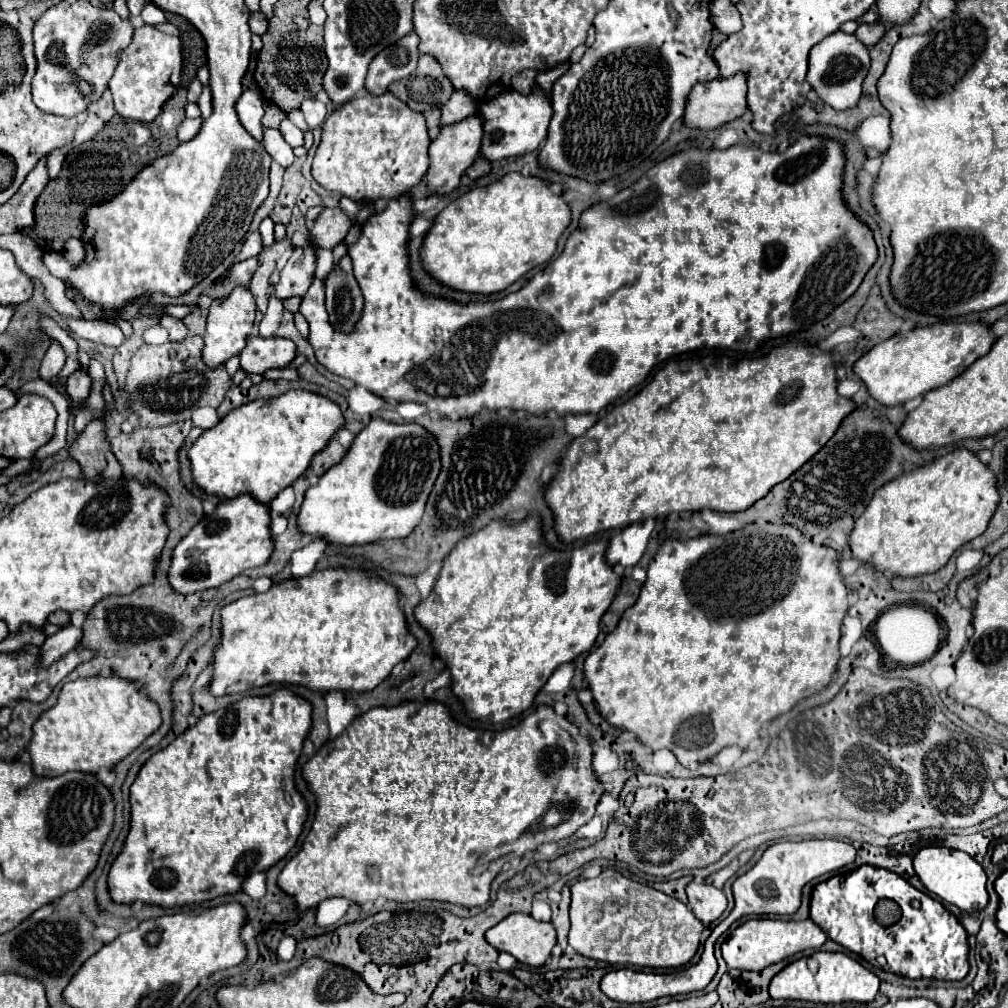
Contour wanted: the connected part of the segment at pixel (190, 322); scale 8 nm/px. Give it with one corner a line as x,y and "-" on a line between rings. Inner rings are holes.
194,308
186,318
184,318
184,324
188,326
188,330
192,334
204,334
204,328
206,328
206,318
208,318
208,308

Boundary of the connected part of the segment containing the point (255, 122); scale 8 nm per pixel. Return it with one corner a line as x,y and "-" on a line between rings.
246,90
238,102
236,102
236,110
238,110
238,118
242,122
242,126
258,140
262,142
264,136
264,126
262,126
262,118
264,118
264,108
262,108
262,98
260,94
254,94
252,90

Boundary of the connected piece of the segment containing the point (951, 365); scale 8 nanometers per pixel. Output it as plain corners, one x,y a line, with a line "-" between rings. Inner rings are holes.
938,322
932,326
900,332
864,354
854,372
864,380
868,392
882,404
904,404
920,394
940,388
962,374
974,360
988,354
994,344
992,328
980,322

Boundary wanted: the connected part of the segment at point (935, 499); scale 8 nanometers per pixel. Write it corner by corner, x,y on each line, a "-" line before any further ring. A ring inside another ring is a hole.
956,448
924,466
918,466
902,476
886,482
874,492
866,512
856,520
850,536
850,548
854,558
870,562
876,570
892,572
894,576
920,576
940,570
950,556
966,542
980,536
998,508
1000,492
998,480
988,464
966,448

